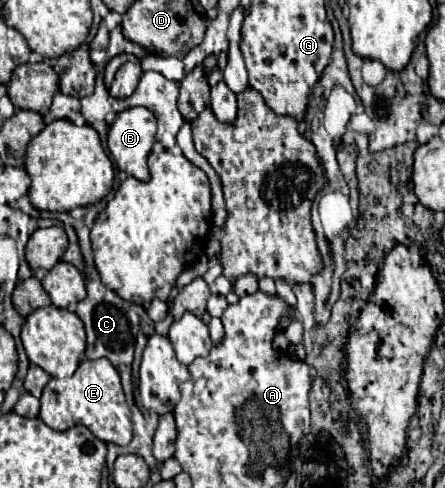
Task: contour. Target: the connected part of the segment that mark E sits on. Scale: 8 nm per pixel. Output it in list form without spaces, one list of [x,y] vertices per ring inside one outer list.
[[[84,359],[72,377],[50,379],[42,391],[40,403],[40,419],[54,431],[66,431],[74,425],[84,425],[106,443],[128,445],[132,439],[130,409],[120,385],[120,375],[108,359]]]

